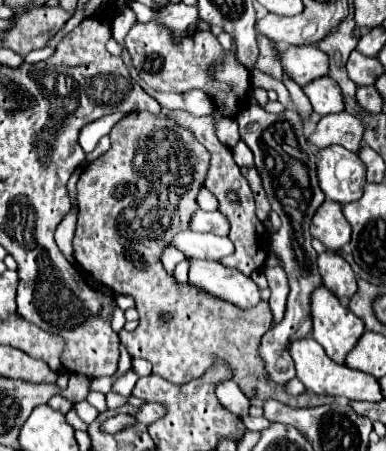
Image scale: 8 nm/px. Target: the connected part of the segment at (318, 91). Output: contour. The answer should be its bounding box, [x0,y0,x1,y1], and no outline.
[303,76,343,116]

